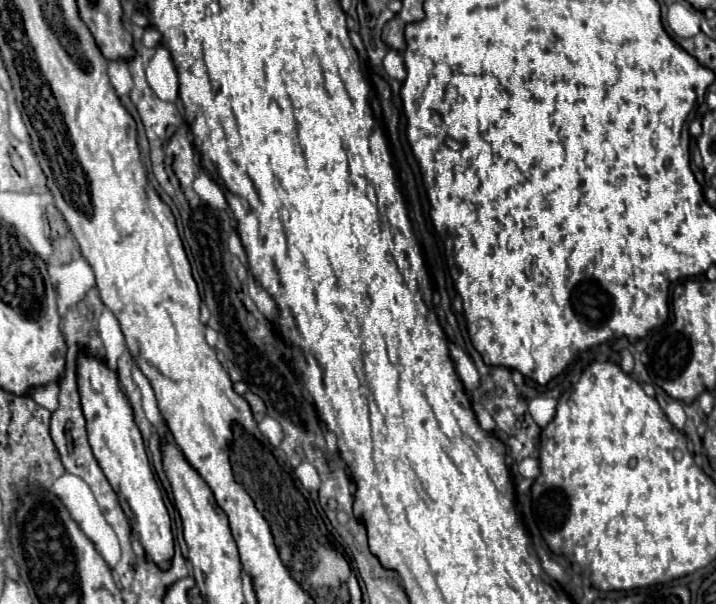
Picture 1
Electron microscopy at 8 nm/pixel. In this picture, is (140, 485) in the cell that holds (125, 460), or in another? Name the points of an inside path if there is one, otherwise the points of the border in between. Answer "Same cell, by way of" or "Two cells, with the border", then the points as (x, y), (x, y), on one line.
Same cell, by way of (133, 472)

